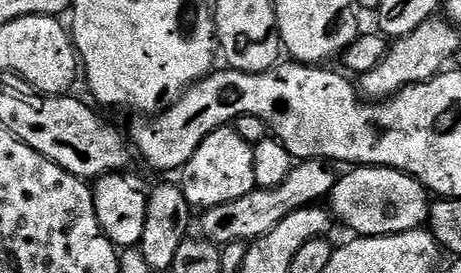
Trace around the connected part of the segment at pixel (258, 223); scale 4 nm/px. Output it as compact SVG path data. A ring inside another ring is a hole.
M303 160L295 163L294 169L280 182L280 186L260 188L255 186L244 198L236 198L236 202L224 202L220 206L212 206L197 217L196 232L199 237L219 246L228 242L241 240L253 242L268 234L268 230L278 227L280 222L288 218L288 214L301 212L303 208L317 205L317 200L325 201L330 191L336 186L339 178L331 165L325 160Z

